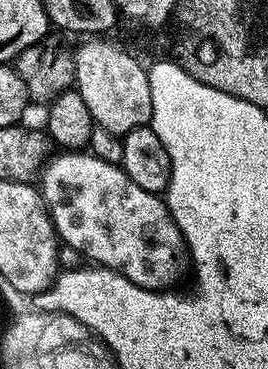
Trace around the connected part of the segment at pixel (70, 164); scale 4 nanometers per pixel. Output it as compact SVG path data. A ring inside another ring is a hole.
M66 150L55 155L40 173L40 191L46 207L50 210L50 221L62 244L75 247L83 258L95 265L110 268L128 278L141 288L170 290L175 287L182 272L182 256L187 255L186 240L176 226L161 195L144 190L128 178L128 174L117 164L109 164L91 155L86 150Z

